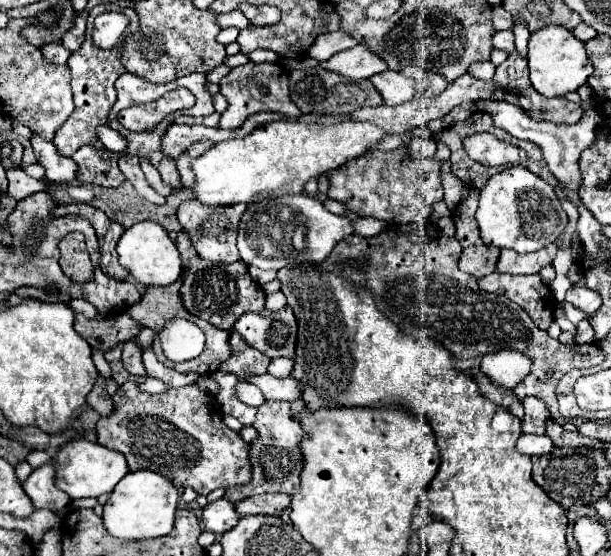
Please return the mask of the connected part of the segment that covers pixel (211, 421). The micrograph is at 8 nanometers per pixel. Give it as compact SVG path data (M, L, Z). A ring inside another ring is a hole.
M129 379L113 395L113 403L113 413L109 417L101 417L97 423L97 441L103 447L113 447L115 451L123 453L129 471L155 471L169 481L175 481L177 485L191 485L199 495L209 495L217 487L243 485L251 481L251 465L247 459L249 445L241 439L237 431L229 429L223 423L223 413L215 397L207 395L207 391L201 391L197 385L167 389L165 393L153 395L141 391L139 381Z

